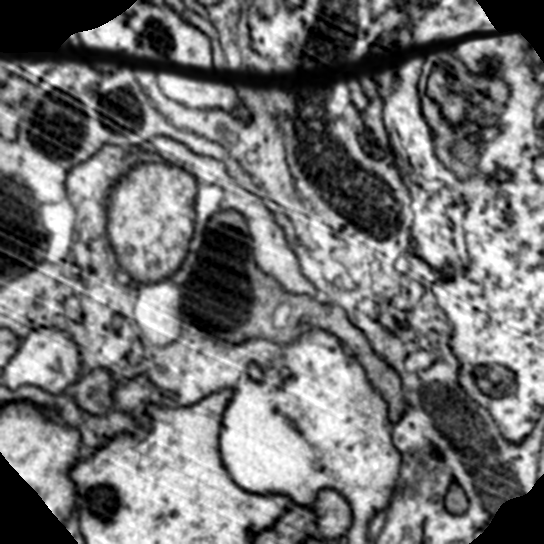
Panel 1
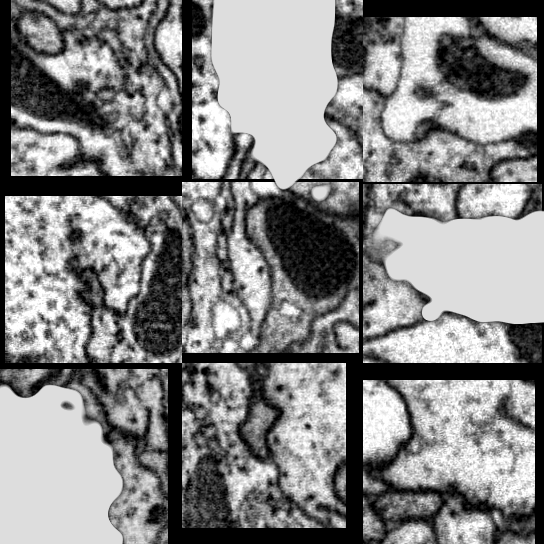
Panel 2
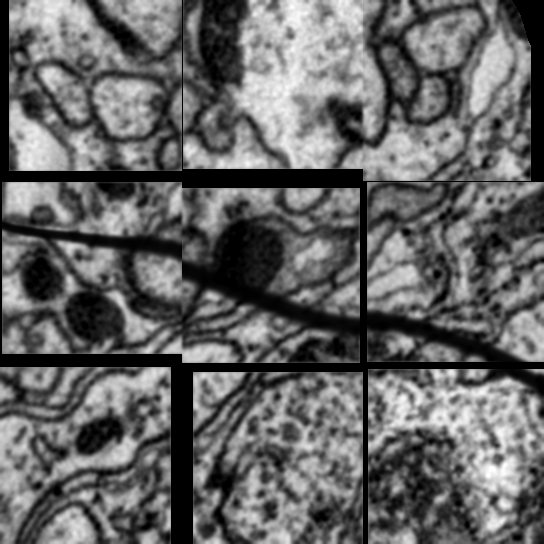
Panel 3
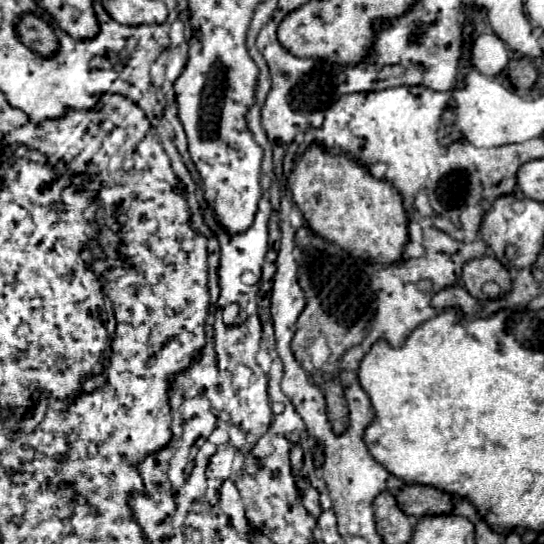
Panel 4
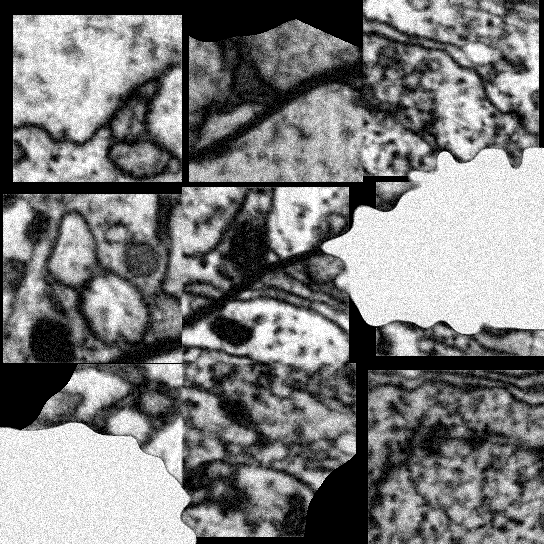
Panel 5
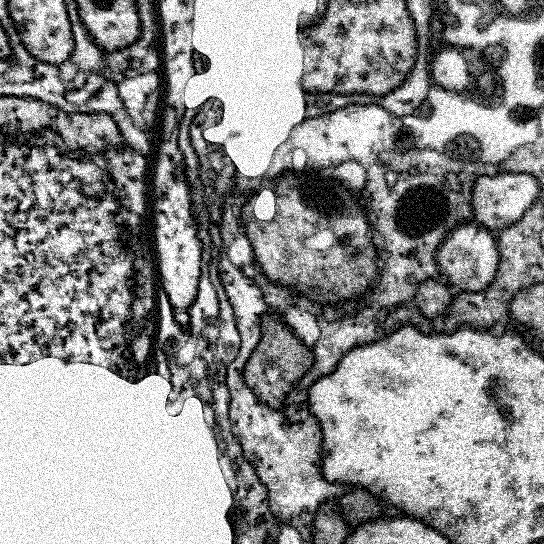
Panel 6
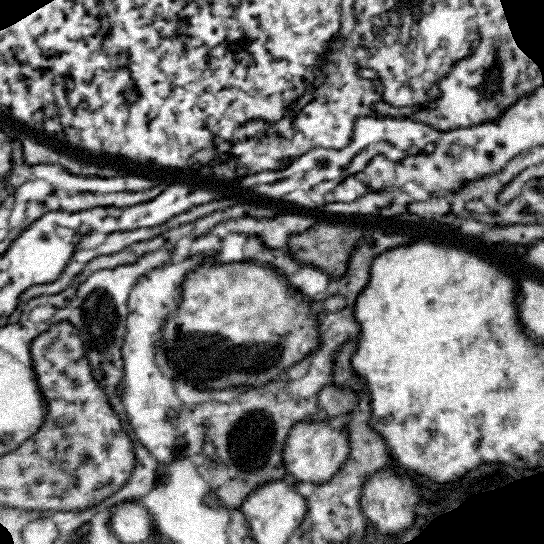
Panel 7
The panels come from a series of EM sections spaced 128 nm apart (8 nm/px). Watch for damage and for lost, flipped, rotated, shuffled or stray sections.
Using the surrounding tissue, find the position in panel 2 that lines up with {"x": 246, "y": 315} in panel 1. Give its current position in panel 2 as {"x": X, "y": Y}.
{"x": 315, "y": 287}

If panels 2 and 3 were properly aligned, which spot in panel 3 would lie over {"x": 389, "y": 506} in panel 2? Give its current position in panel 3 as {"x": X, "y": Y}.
{"x": 401, "y": 75}

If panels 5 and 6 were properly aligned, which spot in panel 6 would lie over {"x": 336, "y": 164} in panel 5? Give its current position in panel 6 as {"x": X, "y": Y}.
{"x": 509, "y": 488}

